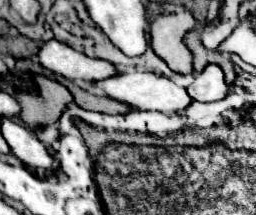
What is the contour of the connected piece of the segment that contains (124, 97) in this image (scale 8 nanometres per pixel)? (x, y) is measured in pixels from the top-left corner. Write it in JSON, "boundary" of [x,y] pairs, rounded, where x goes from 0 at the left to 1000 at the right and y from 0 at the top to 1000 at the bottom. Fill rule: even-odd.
{"boundary":[[[469,340],[461,358],[383,377],[375,405],[438,460],[563,516],[711,526],[750,479],[719,405],[609,340]]]}

